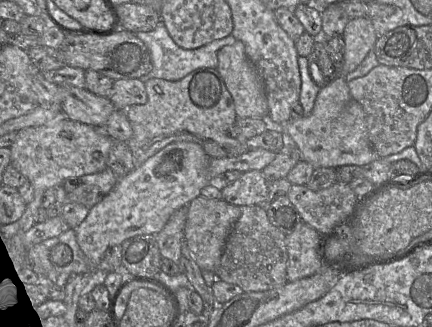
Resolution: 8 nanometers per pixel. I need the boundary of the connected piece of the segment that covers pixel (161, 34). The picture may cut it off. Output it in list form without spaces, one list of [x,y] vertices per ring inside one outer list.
[[[162,21],[151,31],[138,31],[133,33],[145,43],[151,54],[152,70],[140,78],[144,83],[150,78],[161,78],[169,81],[179,80],[201,66],[217,68],[218,50],[236,40],[232,34],[230,34],[196,49],[183,49],[173,41]]]

